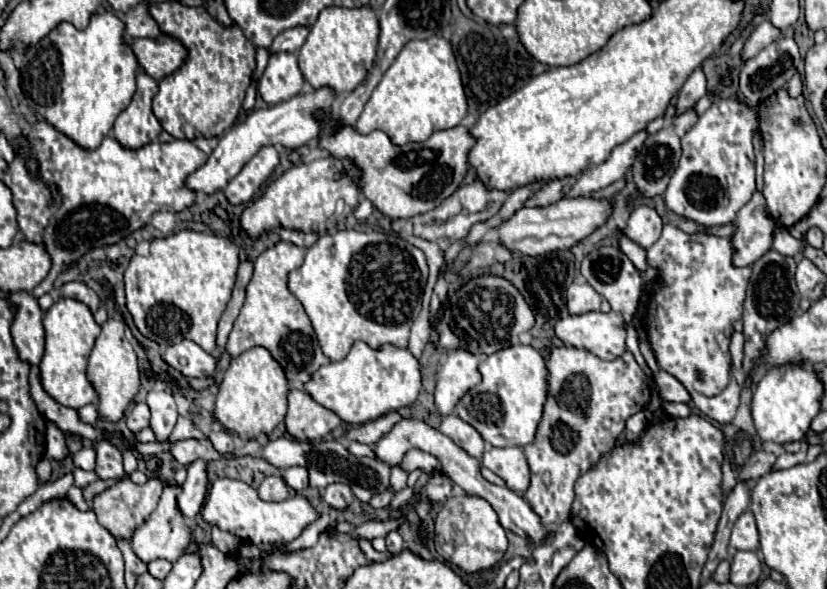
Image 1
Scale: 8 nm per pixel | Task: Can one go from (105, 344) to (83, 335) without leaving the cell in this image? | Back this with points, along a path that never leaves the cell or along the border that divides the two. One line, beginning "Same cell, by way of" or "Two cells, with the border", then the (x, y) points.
Two cells, with the border (96, 404), (98, 394), (90, 381), (88, 381), (86, 369), (88, 357), (92, 349), (94, 349), (98, 335), (101, 333), (101, 325)

